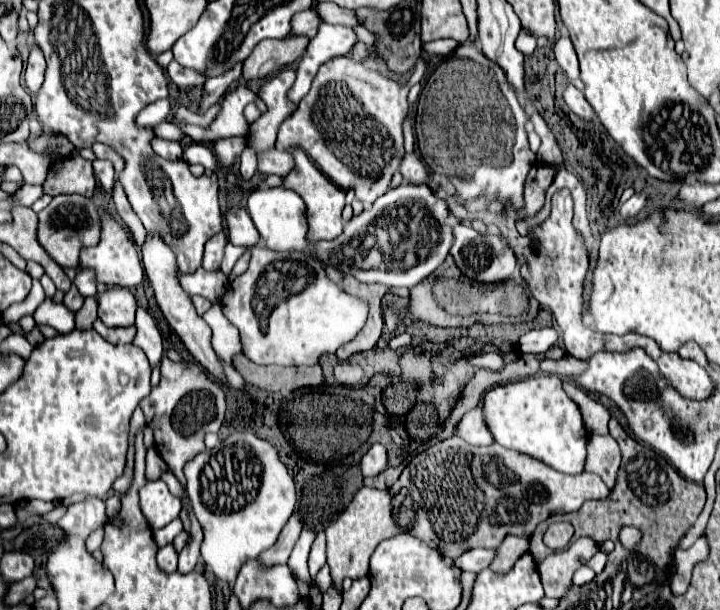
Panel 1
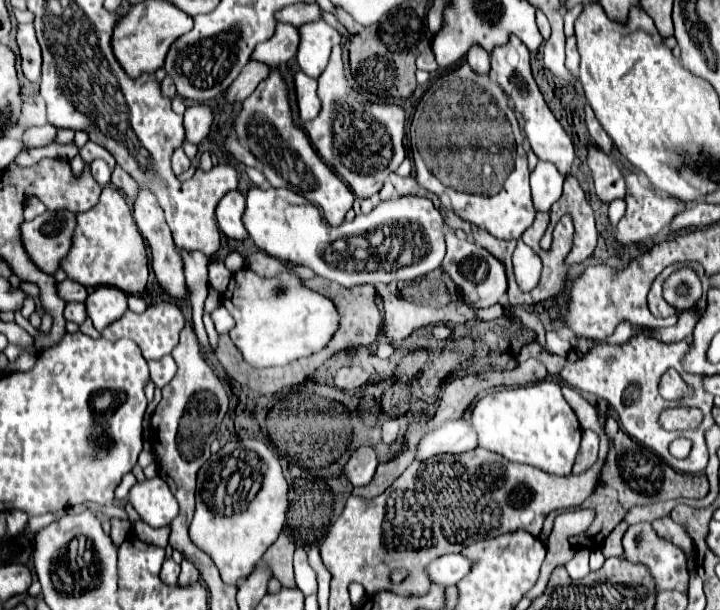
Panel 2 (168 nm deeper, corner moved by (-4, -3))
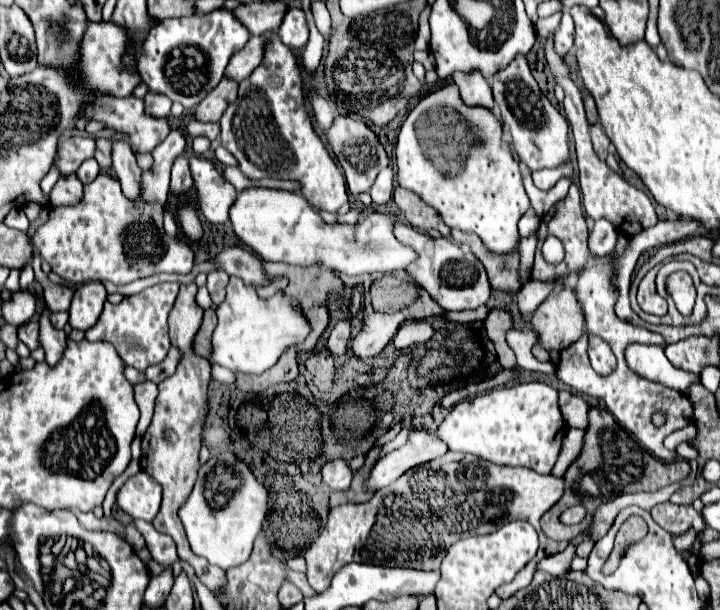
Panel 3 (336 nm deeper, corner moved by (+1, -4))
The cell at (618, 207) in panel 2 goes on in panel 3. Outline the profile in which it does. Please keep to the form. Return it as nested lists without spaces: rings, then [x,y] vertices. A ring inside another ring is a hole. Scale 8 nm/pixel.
[[[598,220],[590,232],[588,244],[596,256],[608,256],[616,248],[616,240],[618,240],[616,228],[612,228],[608,220]]]

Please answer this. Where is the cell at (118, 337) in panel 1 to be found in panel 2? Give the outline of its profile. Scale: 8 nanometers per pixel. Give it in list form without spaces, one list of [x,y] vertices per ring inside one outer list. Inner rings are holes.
[[[165,299],[165,301],[155,301],[153,307],[147,309],[143,315],[137,315],[133,311],[127,311],[119,321],[111,323],[109,327],[105,327],[101,331],[101,335],[105,339],[109,339],[109,337],[121,337],[121,339],[127,337],[127,339],[133,339],[141,347],[145,359],[161,359],[163,355],[171,353],[173,347],[177,345],[181,327],[185,327],[185,319],[183,319],[181,307],[175,301]]]

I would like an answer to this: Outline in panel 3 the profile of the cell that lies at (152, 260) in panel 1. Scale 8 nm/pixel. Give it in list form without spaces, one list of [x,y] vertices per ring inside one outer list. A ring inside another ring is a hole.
[[[124,140],[112,142],[112,170],[122,182],[124,194],[132,200],[140,200],[140,168],[132,148],[128,148]]]

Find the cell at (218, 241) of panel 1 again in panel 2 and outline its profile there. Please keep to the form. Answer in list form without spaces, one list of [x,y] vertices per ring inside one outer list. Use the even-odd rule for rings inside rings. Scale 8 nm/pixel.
[[[211,261],[209,263],[209,283],[211,283],[213,289],[217,289],[217,291],[223,293],[227,289],[229,279],[231,279],[231,273],[223,265],[223,261]]]

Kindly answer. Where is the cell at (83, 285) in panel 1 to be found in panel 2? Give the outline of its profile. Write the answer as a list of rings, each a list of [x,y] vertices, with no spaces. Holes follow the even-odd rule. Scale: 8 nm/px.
[[[65,279],[63,283],[57,283],[57,291],[59,291],[59,297],[65,299],[67,303],[69,301],[85,301],[87,299],[87,289],[81,283],[71,281],[71,279]]]

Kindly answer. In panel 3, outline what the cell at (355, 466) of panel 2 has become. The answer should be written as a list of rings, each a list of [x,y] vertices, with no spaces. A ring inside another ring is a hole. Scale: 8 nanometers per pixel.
[[[330,460],[322,466],[322,480],[332,490],[348,490],[352,482],[352,470],[348,468],[346,460]]]

